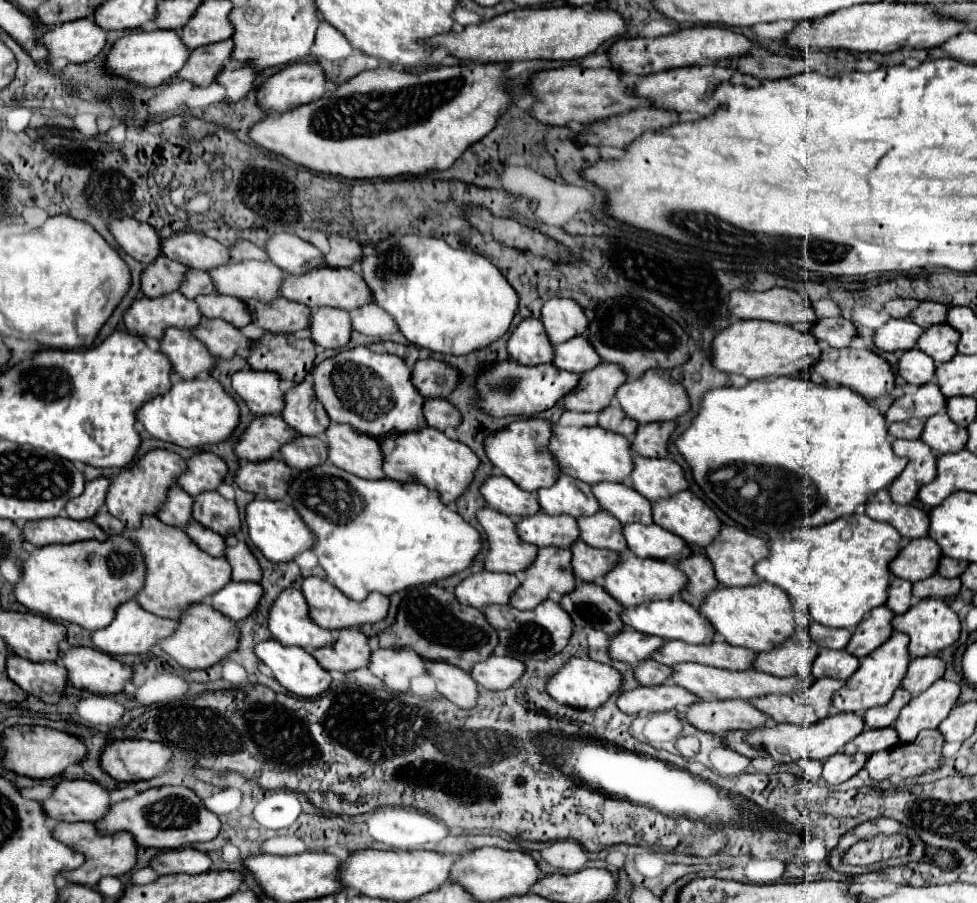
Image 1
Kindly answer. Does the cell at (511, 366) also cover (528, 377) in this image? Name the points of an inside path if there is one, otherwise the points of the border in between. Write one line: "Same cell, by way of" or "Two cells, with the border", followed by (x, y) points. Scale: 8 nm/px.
Same cell, by way of (519, 372)

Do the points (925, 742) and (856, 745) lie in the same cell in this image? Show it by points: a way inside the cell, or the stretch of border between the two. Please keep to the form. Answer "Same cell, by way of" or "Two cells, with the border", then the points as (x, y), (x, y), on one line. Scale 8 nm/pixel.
Two cells, with the border (869, 756), (873, 755), (874, 753), (877, 753), (878, 751), (893, 749), (900, 742)

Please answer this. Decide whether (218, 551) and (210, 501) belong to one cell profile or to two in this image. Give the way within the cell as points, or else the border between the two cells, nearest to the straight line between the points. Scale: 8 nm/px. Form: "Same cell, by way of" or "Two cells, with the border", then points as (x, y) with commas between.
Two cells, with the border (193, 520), (225, 538)

